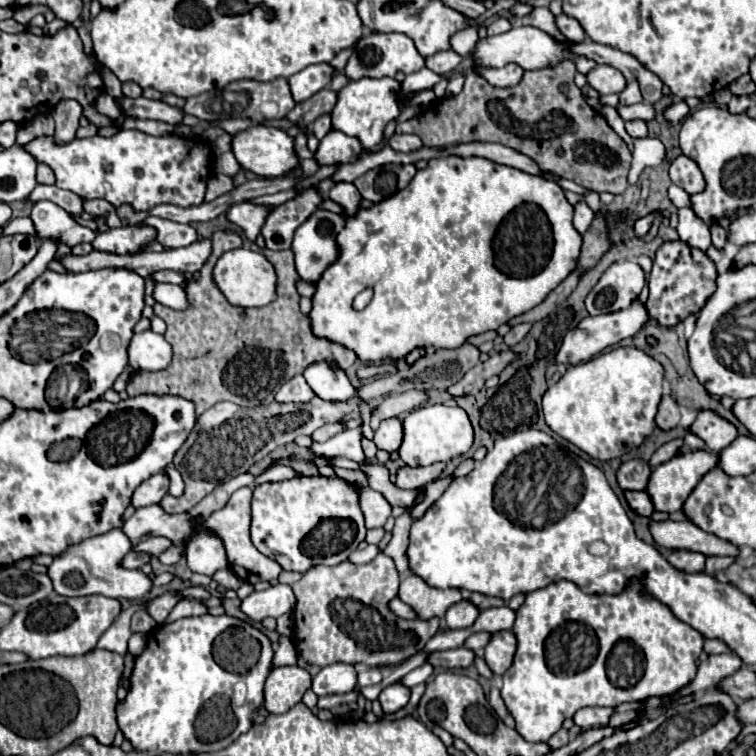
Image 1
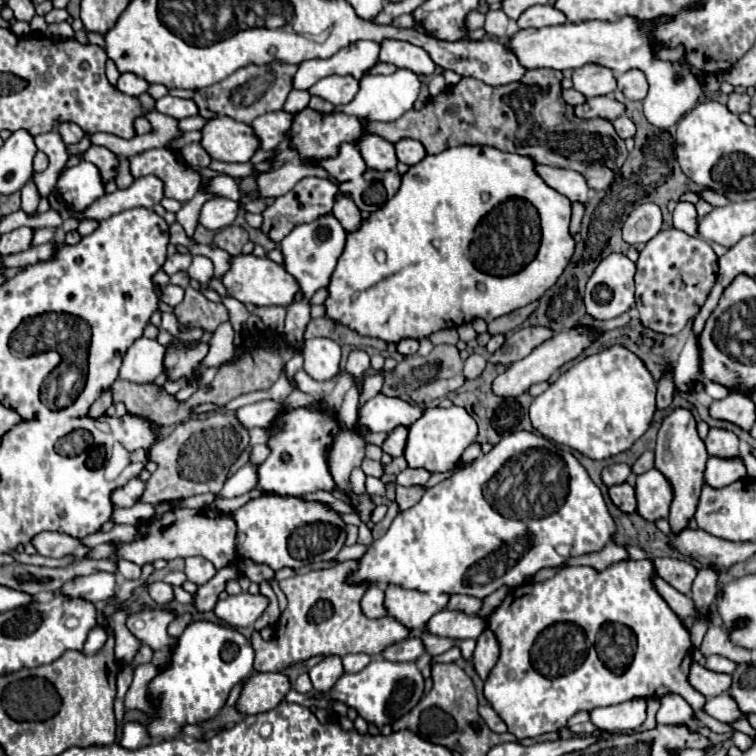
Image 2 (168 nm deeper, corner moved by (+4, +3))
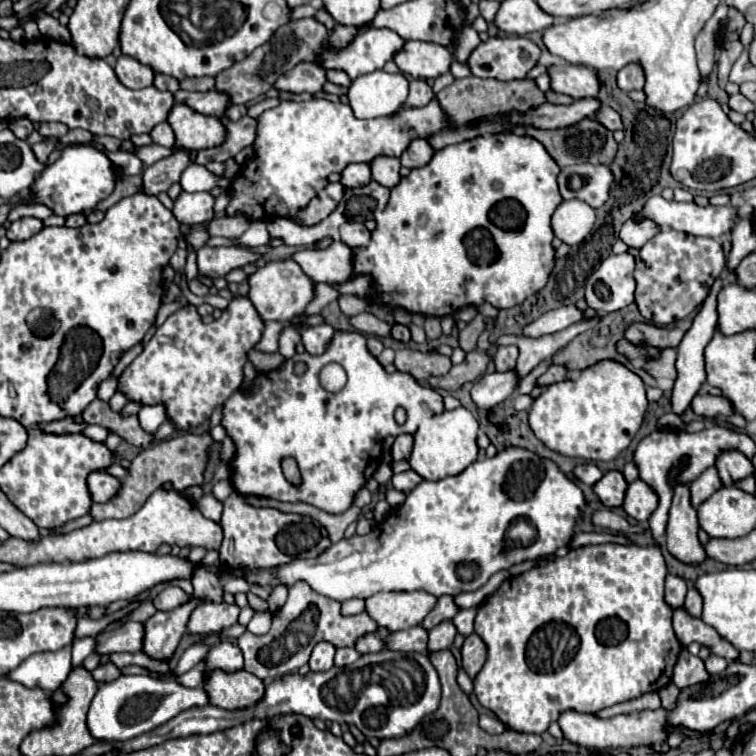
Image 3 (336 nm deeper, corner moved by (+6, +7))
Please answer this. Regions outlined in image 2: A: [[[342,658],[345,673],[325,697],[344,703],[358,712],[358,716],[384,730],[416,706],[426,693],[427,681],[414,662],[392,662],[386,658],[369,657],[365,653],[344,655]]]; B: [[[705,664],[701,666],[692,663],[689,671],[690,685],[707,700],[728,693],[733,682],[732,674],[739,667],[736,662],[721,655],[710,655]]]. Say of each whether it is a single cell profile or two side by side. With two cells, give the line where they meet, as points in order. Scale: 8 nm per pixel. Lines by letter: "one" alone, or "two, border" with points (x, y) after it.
A: two, border (372, 659), (358, 672), (345, 673)
B: two, border (704, 667), (718, 672), (731, 674)

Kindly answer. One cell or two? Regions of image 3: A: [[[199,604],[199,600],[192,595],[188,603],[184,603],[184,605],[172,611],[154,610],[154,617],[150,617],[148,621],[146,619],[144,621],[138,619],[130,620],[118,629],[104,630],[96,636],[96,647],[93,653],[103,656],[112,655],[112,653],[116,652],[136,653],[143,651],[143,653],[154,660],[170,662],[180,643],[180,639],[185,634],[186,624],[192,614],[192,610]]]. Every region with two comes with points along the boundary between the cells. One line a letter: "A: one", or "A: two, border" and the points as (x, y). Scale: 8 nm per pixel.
A: two, border (143, 621), (143, 636), (141, 650)

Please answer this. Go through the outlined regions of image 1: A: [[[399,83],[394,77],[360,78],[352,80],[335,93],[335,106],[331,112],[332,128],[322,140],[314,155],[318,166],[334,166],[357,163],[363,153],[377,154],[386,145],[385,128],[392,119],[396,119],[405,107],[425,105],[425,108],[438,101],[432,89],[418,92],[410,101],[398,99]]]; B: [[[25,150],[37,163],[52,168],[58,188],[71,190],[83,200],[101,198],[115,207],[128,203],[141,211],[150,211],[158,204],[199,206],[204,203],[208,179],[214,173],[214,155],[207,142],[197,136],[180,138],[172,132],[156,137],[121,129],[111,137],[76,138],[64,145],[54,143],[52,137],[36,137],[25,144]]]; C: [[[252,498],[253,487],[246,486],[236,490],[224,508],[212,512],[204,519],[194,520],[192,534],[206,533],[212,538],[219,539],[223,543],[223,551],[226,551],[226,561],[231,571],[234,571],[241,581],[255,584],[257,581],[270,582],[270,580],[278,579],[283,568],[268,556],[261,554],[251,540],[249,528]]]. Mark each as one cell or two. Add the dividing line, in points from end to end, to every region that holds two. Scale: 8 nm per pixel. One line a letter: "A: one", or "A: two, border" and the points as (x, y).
A: two, border (331, 131), (338, 129), (353, 136), (364, 151)
B: one
C: one

